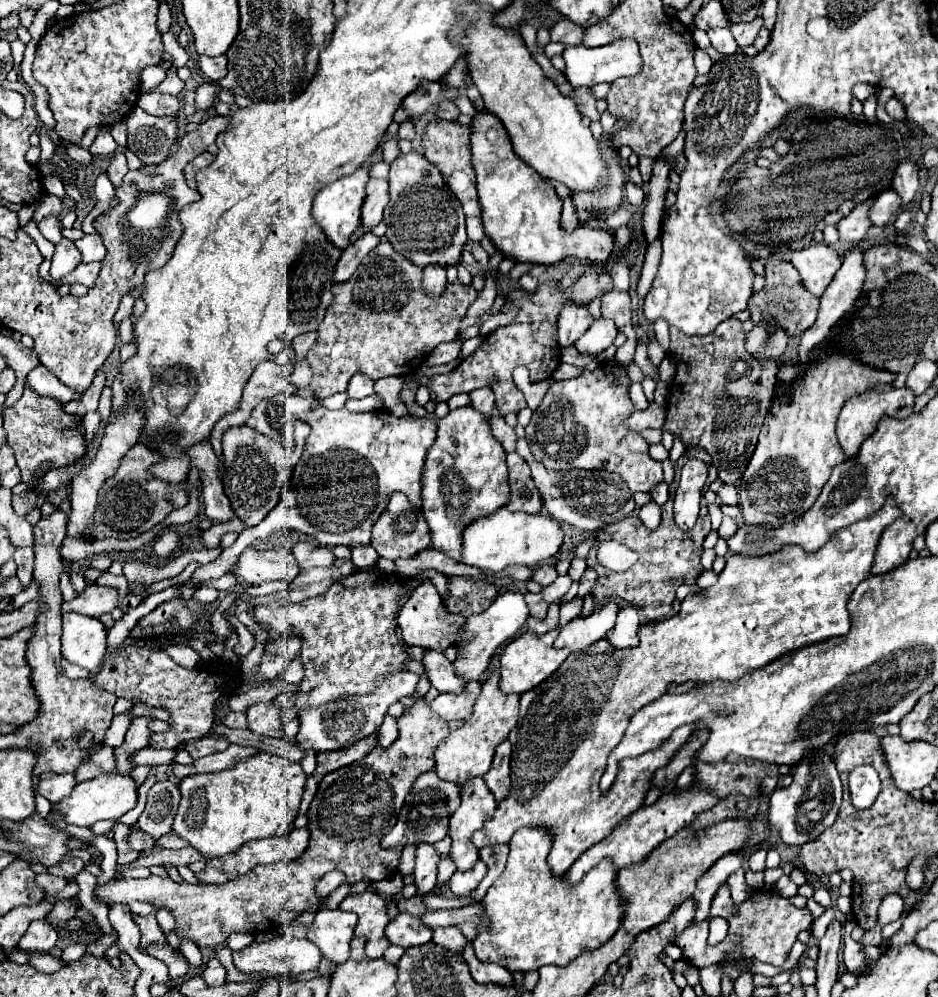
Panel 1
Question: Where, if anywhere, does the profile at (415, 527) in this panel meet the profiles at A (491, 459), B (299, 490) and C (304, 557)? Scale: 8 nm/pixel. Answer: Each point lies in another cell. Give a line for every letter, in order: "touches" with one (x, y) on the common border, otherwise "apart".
A: touches (427, 524)
B: touches (387, 505)
C: apart

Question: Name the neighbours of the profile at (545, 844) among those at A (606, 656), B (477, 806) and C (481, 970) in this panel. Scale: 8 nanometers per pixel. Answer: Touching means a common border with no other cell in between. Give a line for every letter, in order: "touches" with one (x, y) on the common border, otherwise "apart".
A: touches (552, 845)
B: apart
C: touches (488, 962)

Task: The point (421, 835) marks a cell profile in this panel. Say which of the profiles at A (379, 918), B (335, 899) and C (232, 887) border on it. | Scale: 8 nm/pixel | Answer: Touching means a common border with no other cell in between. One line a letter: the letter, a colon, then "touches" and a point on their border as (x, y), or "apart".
A: apart
B: apart
C: touches (399, 813)

